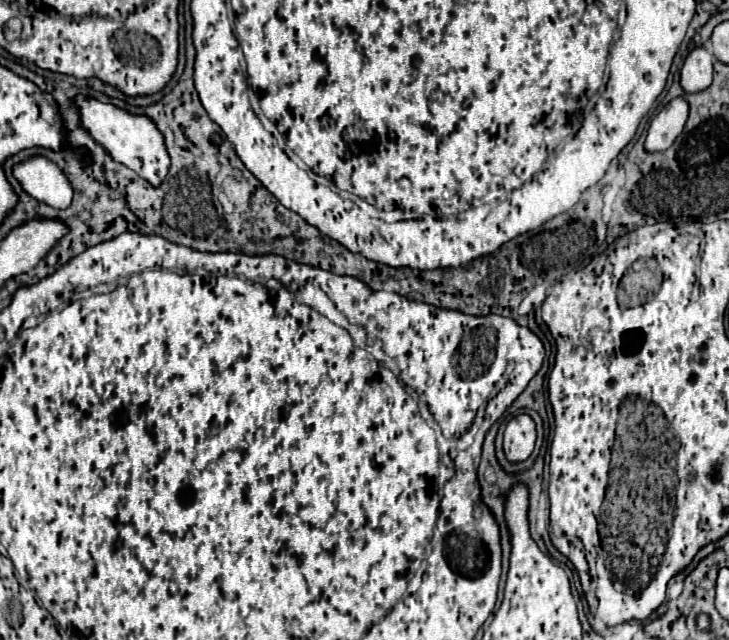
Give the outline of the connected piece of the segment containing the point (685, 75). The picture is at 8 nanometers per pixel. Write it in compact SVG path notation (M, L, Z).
M694 48L688 54L680 72L680 86L686 94L702 92L712 84L712 60L706 48Z

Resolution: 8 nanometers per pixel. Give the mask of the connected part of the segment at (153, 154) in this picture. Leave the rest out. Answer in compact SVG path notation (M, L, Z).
M76 96L74 100L80 108L80 120L88 128L88 132L94 136L94 140L98 140L114 160L132 168L138 176L142 176L146 182L158 188L168 174L170 156L164 146L164 136L152 124L152 120L146 116L132 116L112 104L102 104L86 96Z

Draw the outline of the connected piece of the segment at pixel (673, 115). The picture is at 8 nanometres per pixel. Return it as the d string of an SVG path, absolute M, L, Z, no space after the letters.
M684 98L668 102L650 122L648 136L644 140L646 152L664 152L674 144L678 134L684 130L688 118L688 104Z

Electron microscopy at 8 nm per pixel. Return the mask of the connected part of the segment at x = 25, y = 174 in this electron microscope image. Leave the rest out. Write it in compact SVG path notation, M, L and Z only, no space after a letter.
M36 156L14 166L14 176L38 202L58 210L68 208L72 202L72 188L66 176L54 162L46 160L44 156Z

